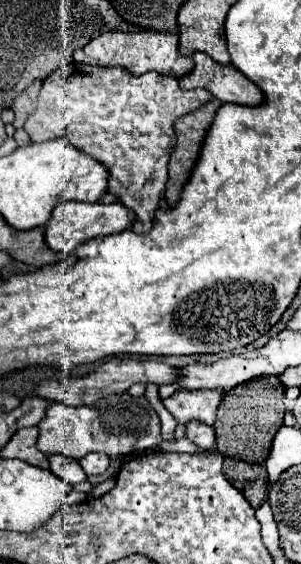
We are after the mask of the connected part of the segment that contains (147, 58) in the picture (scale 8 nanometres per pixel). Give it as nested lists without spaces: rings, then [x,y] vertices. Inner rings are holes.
[[[137,31],[137,33],[101,33],[85,47],[77,49],[73,55],[75,63],[103,65],[103,67],[125,67],[131,75],[143,75],[147,71],[157,71],[173,77],[183,77],[193,69],[191,57],[181,57],[177,51],[179,37],[173,33],[159,31]]]

